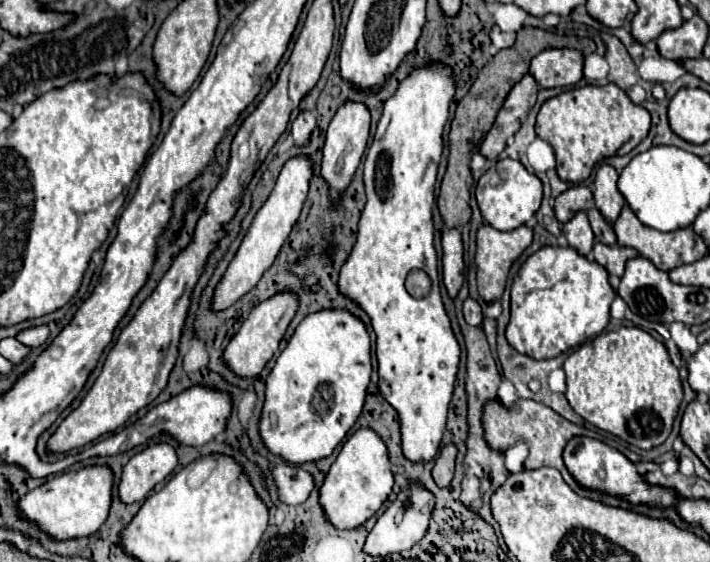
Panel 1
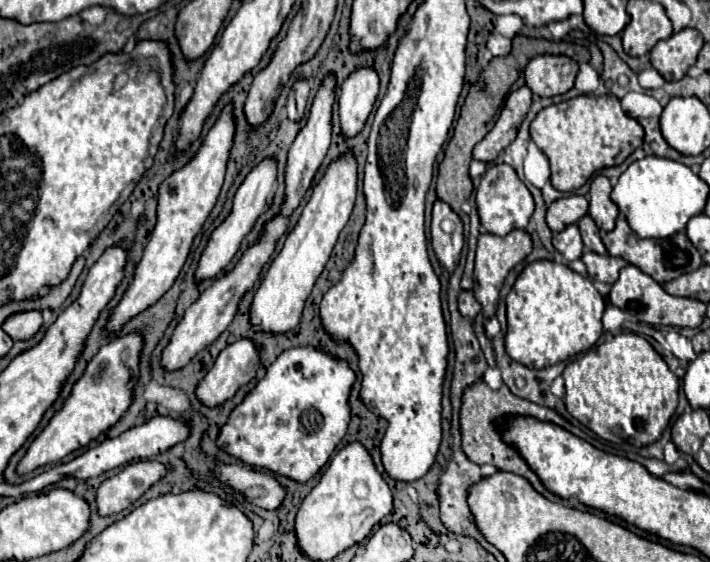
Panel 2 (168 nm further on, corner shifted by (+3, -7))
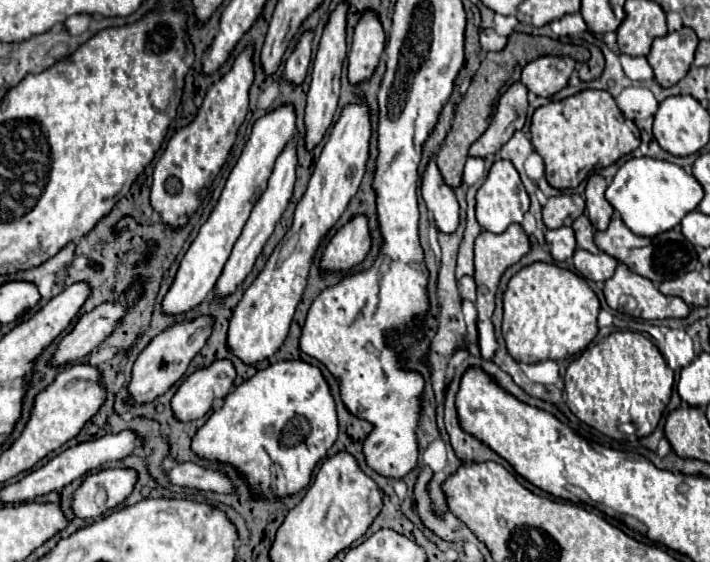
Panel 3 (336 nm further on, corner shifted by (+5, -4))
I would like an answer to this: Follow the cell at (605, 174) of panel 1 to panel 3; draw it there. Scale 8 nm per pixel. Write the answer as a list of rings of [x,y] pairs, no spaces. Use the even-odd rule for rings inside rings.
[[[590,175],[586,185],[586,213],[598,231],[604,231],[612,219],[612,205],[604,197],[606,181],[602,175]]]

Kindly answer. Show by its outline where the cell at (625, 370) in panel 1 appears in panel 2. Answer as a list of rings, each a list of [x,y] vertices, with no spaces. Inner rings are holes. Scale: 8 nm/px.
[[[634,332],[616,334],[612,340],[572,360],[562,376],[566,382],[564,402],[568,412],[608,442],[630,440],[636,446],[656,442],[678,406],[680,382],[676,374],[670,372],[650,342]],[[624,422],[634,426],[632,436],[624,432]]]

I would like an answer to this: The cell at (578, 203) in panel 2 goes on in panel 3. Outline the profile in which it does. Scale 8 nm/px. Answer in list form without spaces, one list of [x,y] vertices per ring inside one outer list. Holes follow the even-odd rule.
[[[558,195],[550,197],[542,209],[544,225],[550,229],[558,229],[562,225],[572,225],[576,217],[584,213],[584,199],[580,195]]]

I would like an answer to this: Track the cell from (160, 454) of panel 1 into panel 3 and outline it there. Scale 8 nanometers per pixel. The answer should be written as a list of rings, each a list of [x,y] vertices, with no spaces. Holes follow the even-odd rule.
[[[104,469],[104,471],[88,475],[74,493],[74,503],[72,503],[74,513],[82,519],[100,517],[104,511],[120,505],[134,491],[136,481],[138,481],[138,473],[134,469]]]

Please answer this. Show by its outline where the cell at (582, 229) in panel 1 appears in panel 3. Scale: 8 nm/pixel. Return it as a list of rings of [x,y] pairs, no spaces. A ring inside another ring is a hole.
[[[560,227],[560,229],[554,229],[554,231],[548,229],[546,231],[546,243],[550,247],[550,255],[556,261],[564,261],[576,251],[572,227]]]

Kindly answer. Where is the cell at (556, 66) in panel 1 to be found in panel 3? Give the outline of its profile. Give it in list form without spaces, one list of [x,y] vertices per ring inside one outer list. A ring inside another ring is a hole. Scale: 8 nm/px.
[[[544,55],[534,61],[530,61],[522,69],[522,83],[528,87],[528,91],[540,95],[540,97],[552,97],[560,89],[568,85],[568,79],[574,71],[574,59],[570,57],[552,57]]]

